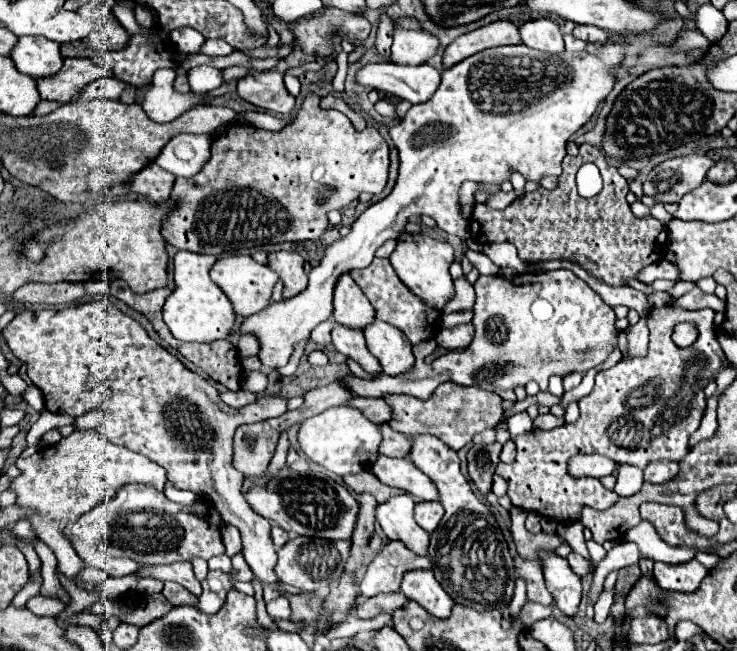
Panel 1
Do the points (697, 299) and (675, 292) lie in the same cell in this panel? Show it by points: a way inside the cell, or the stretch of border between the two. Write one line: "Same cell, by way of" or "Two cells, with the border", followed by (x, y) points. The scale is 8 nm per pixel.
Two cells, with the border (673, 302), (678, 300), (680, 296), (684, 296), (686, 292), (692, 291), (696, 286)

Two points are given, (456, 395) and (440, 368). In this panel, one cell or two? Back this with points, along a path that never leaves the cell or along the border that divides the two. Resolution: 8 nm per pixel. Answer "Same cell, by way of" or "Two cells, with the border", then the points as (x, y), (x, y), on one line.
Two cells, with the border (411, 396), (415, 396), (420, 400), (427, 400), (442, 382), (447, 381), (452, 381), (462, 386), (475, 386), (482, 388), (482, 390), (493, 391)

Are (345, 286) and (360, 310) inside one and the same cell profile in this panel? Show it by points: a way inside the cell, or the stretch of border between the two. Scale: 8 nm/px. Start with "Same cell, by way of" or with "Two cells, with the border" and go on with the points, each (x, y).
Same cell, by way of (356, 297)

